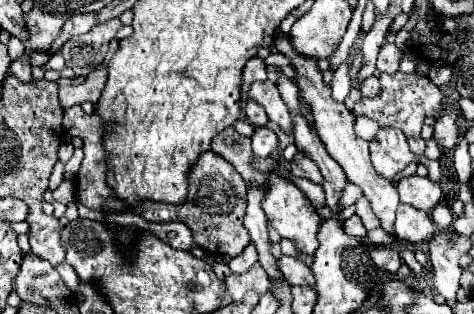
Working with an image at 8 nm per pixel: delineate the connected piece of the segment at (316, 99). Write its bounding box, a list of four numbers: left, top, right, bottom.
[274,33,398,233]

